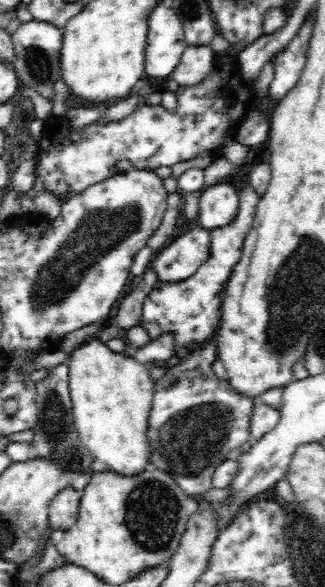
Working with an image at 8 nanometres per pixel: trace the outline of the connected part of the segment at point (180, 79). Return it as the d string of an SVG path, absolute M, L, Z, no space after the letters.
M210 45L188 46L183 50L179 64L172 70L170 76L180 86L193 86L195 83L203 82L211 72L214 57L215 51Z

